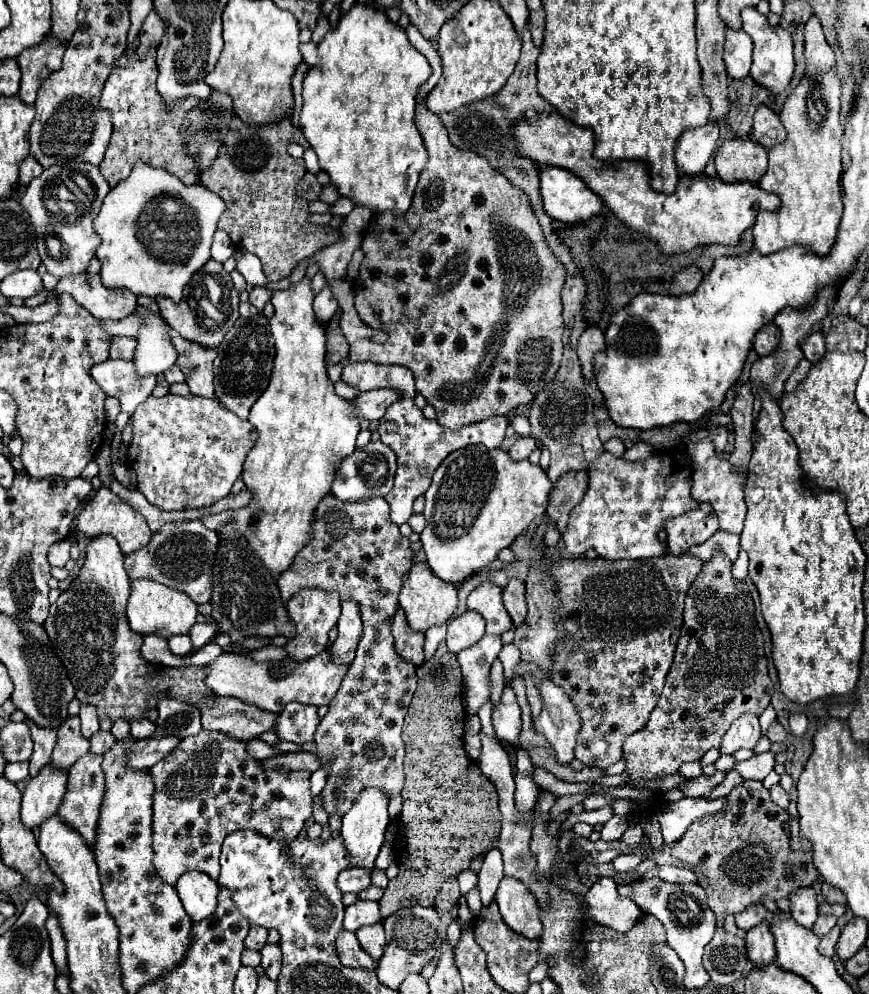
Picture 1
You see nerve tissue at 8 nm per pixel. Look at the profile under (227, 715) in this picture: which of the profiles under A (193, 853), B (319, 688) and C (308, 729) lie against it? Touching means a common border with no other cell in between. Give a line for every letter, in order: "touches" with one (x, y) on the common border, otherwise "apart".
A: touches (225, 734)
B: touches (247, 702)
C: touches (274, 722)

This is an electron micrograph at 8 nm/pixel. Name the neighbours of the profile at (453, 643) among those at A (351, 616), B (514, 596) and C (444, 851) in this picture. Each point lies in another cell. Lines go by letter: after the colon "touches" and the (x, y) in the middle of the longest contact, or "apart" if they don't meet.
A: apart
B: apart
C: touches (447, 649)

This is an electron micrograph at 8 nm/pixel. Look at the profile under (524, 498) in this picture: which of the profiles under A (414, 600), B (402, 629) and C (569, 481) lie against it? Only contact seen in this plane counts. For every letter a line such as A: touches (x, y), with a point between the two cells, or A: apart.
A: touches (438, 576)
B: apart
C: touches (548, 498)

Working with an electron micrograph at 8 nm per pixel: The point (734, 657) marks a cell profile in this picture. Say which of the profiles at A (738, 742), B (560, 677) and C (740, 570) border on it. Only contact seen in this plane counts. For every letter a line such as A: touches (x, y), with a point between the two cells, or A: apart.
A: touches (733, 722)
B: touches (671, 663)
C: touches (733, 576)

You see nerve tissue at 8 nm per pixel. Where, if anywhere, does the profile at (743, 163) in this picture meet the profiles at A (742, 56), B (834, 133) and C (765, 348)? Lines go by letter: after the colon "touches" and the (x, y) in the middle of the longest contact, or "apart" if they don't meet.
A: apart
B: touches (766, 166)
C: apart

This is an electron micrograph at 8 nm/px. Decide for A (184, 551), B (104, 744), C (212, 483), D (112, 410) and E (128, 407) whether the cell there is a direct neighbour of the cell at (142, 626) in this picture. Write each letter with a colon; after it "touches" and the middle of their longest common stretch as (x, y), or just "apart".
A: touches (170, 587)
B: apart
C: apart
D: apart
E: apart

